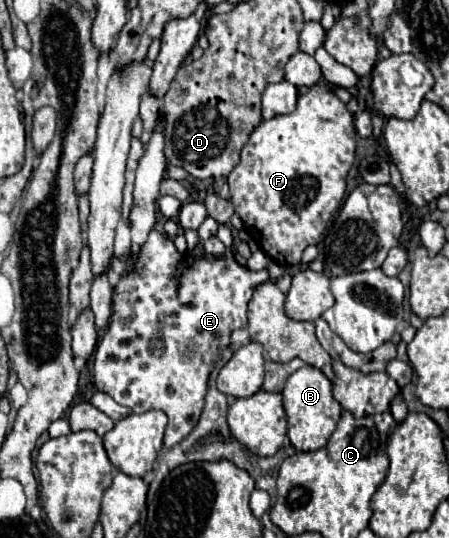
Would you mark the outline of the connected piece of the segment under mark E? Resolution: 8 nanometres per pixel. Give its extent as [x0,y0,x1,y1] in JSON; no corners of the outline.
[93,230,267,448]

